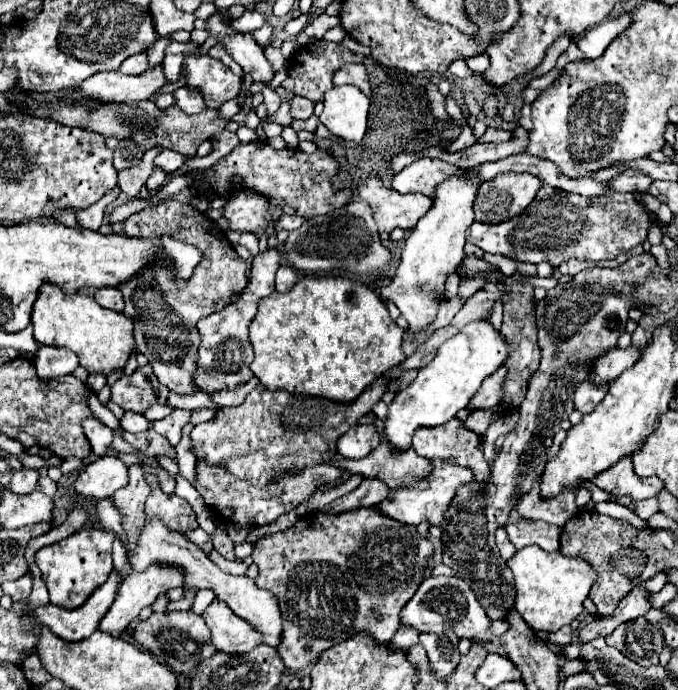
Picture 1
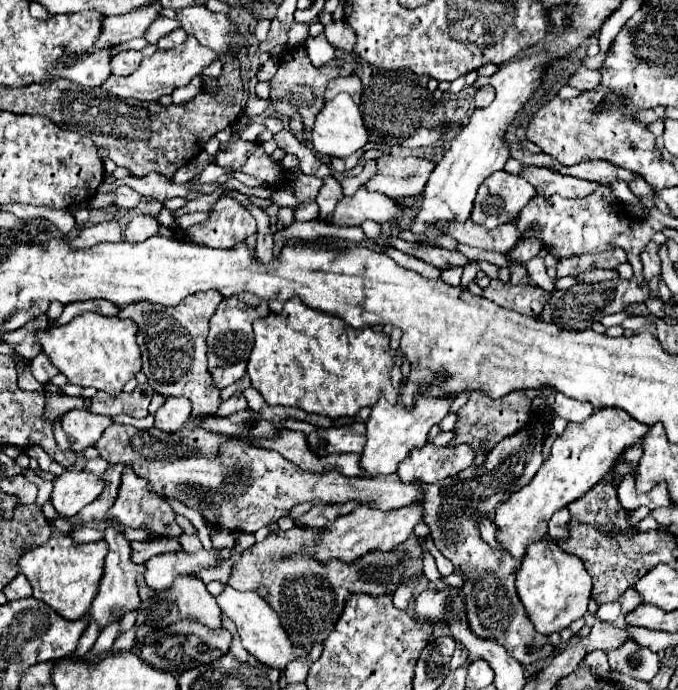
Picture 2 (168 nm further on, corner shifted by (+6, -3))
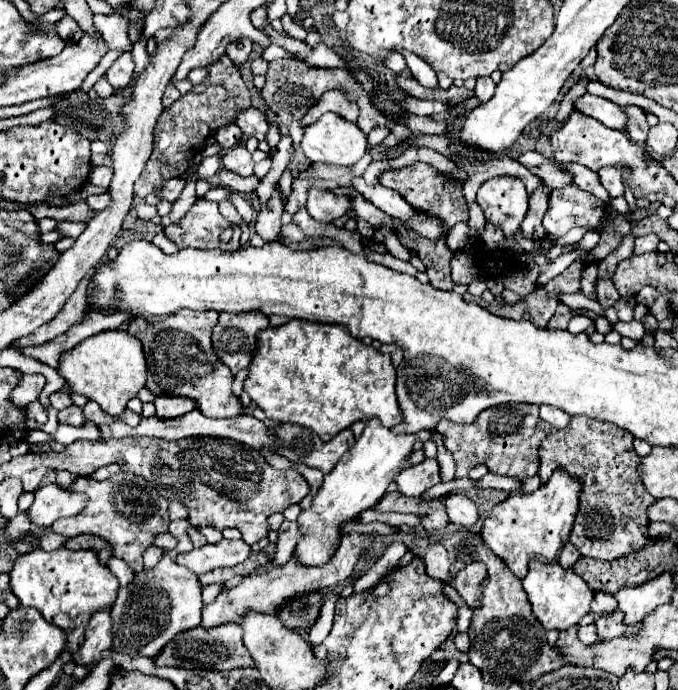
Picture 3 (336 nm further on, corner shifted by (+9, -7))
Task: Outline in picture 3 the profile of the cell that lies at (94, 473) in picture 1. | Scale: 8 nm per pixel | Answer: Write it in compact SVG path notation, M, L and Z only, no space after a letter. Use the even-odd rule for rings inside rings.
M46 484L34 494L34 502L28 508L28 518L40 528L50 528L58 518L74 516L86 506L86 496L78 492L68 492L58 484Z

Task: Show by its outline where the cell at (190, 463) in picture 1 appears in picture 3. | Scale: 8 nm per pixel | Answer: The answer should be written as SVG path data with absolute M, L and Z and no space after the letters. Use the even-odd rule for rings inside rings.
M180 310L158 326L148 326L144 320L136 318L128 324L128 332L134 334L144 346L144 356L148 362L146 388L154 396L188 396L198 402L200 412L208 418L240 416L244 414L244 406L232 392L234 374L218 360L212 348L210 336L216 324L214 320L214 312Z

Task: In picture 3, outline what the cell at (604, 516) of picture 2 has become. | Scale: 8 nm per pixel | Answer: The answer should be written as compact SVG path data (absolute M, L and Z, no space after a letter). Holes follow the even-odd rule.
M572 416L566 428L552 430L550 436L542 440L538 456L540 484L546 484L550 474L558 468L574 474L574 478L582 482L578 514L570 536L570 542L582 556L616 560L628 556L630 552L642 550L642 546L650 542L650 520L646 516L646 508L654 504L654 498L644 490L636 472L640 456L634 452L630 432L620 430L614 424L590 420L586 416Z

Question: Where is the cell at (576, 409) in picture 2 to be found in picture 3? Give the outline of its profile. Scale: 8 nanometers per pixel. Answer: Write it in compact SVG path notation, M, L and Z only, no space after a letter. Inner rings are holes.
M542 406L540 408L540 416L544 422L548 422L554 428L566 428L570 422L570 416L558 408L550 408L550 406Z

